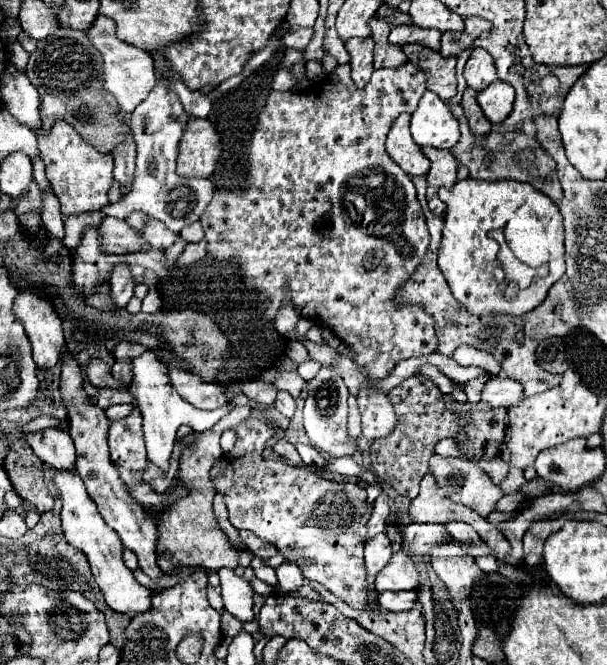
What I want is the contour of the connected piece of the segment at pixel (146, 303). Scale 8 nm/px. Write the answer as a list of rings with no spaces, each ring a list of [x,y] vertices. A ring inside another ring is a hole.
[[[149,291],[149,293],[145,295],[145,299],[143,299],[143,309],[141,309],[141,311],[153,313],[153,311],[157,311],[159,307],[161,307],[161,297],[159,297],[159,293],[157,293],[157,291]]]

